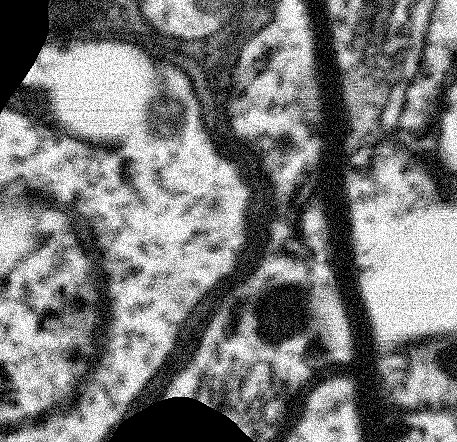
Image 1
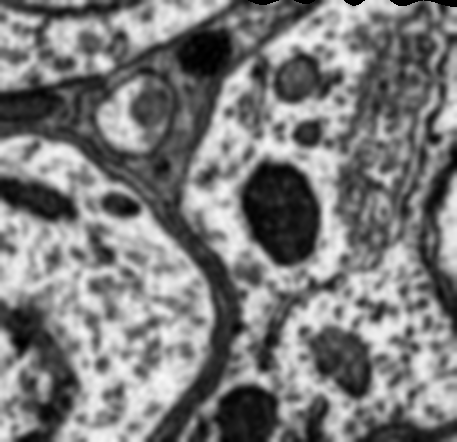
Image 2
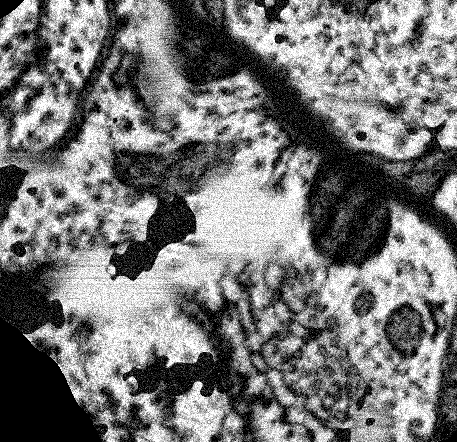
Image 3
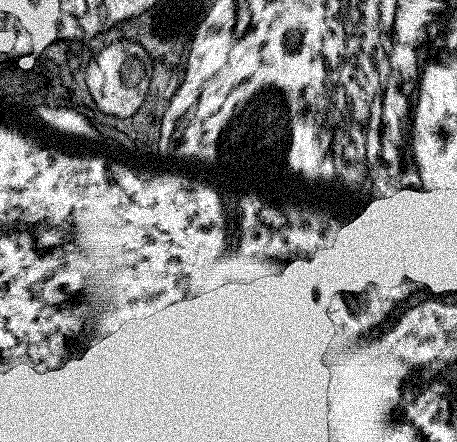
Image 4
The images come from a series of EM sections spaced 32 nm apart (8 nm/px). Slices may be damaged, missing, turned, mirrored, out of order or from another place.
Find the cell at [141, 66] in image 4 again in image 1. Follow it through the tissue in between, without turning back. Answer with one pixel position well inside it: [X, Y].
[192, 7]

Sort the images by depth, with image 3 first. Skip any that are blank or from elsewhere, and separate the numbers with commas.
3, 2, 4, 1

